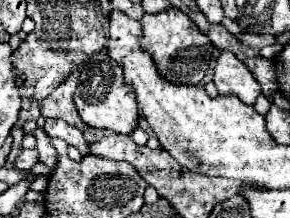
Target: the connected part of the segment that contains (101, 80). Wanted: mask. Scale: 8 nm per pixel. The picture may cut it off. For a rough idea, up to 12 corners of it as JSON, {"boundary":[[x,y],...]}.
{"boundary":[[94,54],[74,102],[82,122],[130,136],[138,108],[122,66]]}

